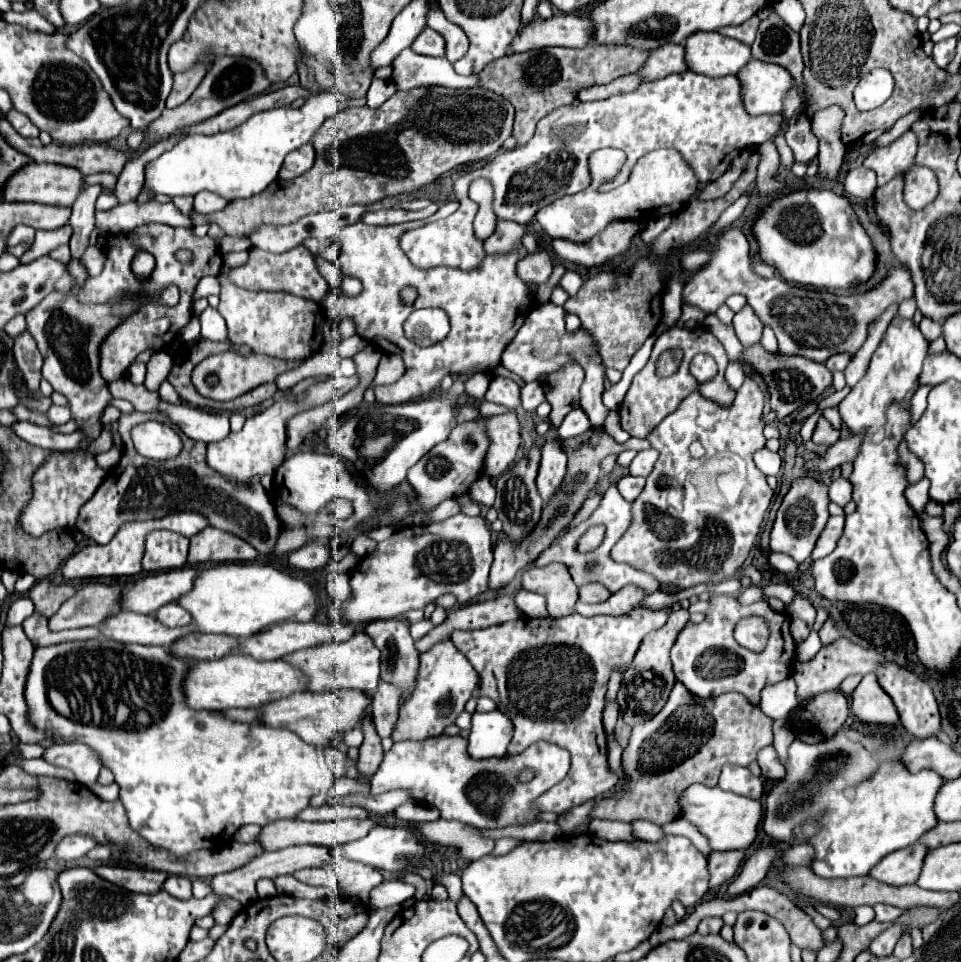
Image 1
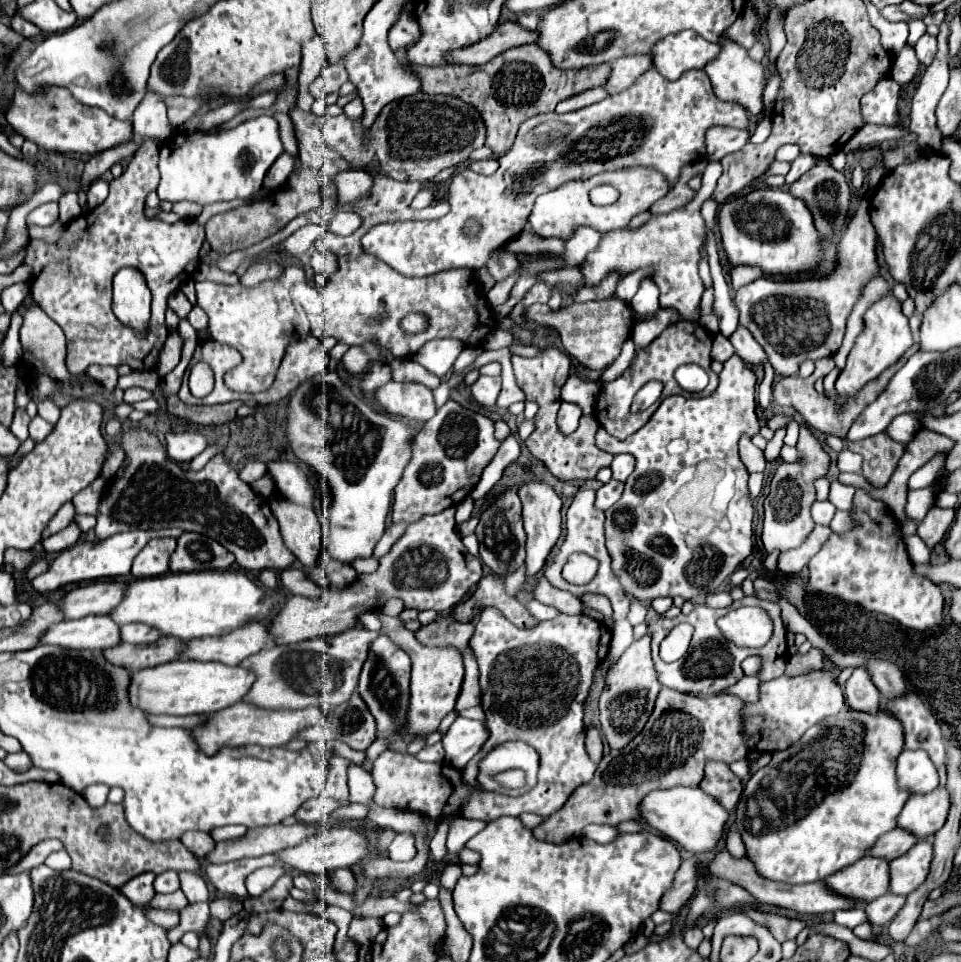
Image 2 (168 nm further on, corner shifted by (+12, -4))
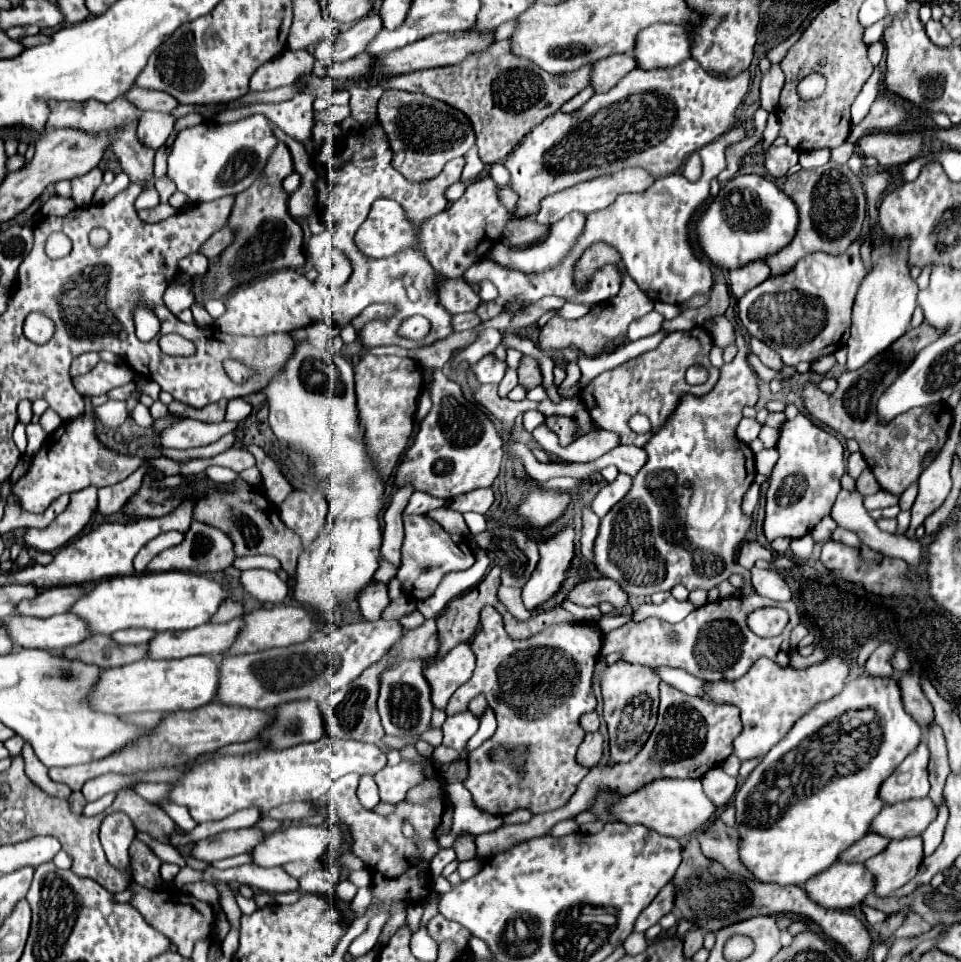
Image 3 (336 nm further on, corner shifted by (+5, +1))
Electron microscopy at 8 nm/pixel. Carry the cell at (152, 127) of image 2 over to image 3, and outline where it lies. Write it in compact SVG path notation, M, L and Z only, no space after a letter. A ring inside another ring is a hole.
M143 111L137 127L137 137L151 149L165 145L169 135L175 131L175 117L159 111Z

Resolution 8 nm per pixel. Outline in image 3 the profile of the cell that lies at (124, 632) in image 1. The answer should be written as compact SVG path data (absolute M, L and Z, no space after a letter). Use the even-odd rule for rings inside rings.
M75 613L53 615L47 619L37 617L5 617L3 625L11 625L11 637L15 637L15 647L63 651L73 647L87 637L93 637L89 625Z

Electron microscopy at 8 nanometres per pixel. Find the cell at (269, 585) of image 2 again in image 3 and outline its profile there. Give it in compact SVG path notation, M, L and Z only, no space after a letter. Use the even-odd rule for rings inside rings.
M249 569L241 573L241 583L247 593L263 603L283 603L287 597L287 583L273 571L267 569Z

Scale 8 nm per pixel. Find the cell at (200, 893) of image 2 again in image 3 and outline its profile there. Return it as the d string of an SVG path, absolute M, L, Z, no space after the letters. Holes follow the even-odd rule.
M137 832L136 838L146 843L162 862L172 862L178 865L180 868L187 865L183 857L175 847L169 844L161 843L153 839L150 835L147 835L146 833Z

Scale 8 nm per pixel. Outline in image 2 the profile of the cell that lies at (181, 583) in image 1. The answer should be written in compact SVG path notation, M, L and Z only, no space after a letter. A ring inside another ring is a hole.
M94 582L78 586L60 598L64 618L84 618L90 614L108 614L122 602L126 584L122 582Z

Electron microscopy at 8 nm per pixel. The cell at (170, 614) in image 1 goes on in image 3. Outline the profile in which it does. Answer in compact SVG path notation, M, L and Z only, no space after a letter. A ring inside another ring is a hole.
M123 629L123 631L115 631L111 637L119 641L119 645L137 645L137 643L149 643L153 635L155 631L151 629Z

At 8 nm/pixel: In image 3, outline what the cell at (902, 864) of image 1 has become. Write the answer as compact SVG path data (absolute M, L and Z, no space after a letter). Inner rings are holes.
M837 861L819 877L811 877L805 889L813 901L827 909L849 909L873 893L875 875L863 863Z

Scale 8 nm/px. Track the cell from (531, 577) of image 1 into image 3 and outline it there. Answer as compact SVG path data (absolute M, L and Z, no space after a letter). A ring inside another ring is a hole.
M587 579L581 581L579 585L575 585L569 593L567 593L569 601L583 605L583 607L591 607L591 605L599 605L601 601L609 601L615 609L625 607L627 605L627 593L611 579Z

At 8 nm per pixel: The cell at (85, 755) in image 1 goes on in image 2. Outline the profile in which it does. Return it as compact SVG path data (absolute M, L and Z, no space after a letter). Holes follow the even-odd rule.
M18 752L18 754L8 754L4 760L8 768L22 774L26 772L28 768L32 768L32 762L28 760L28 754L26 752Z

